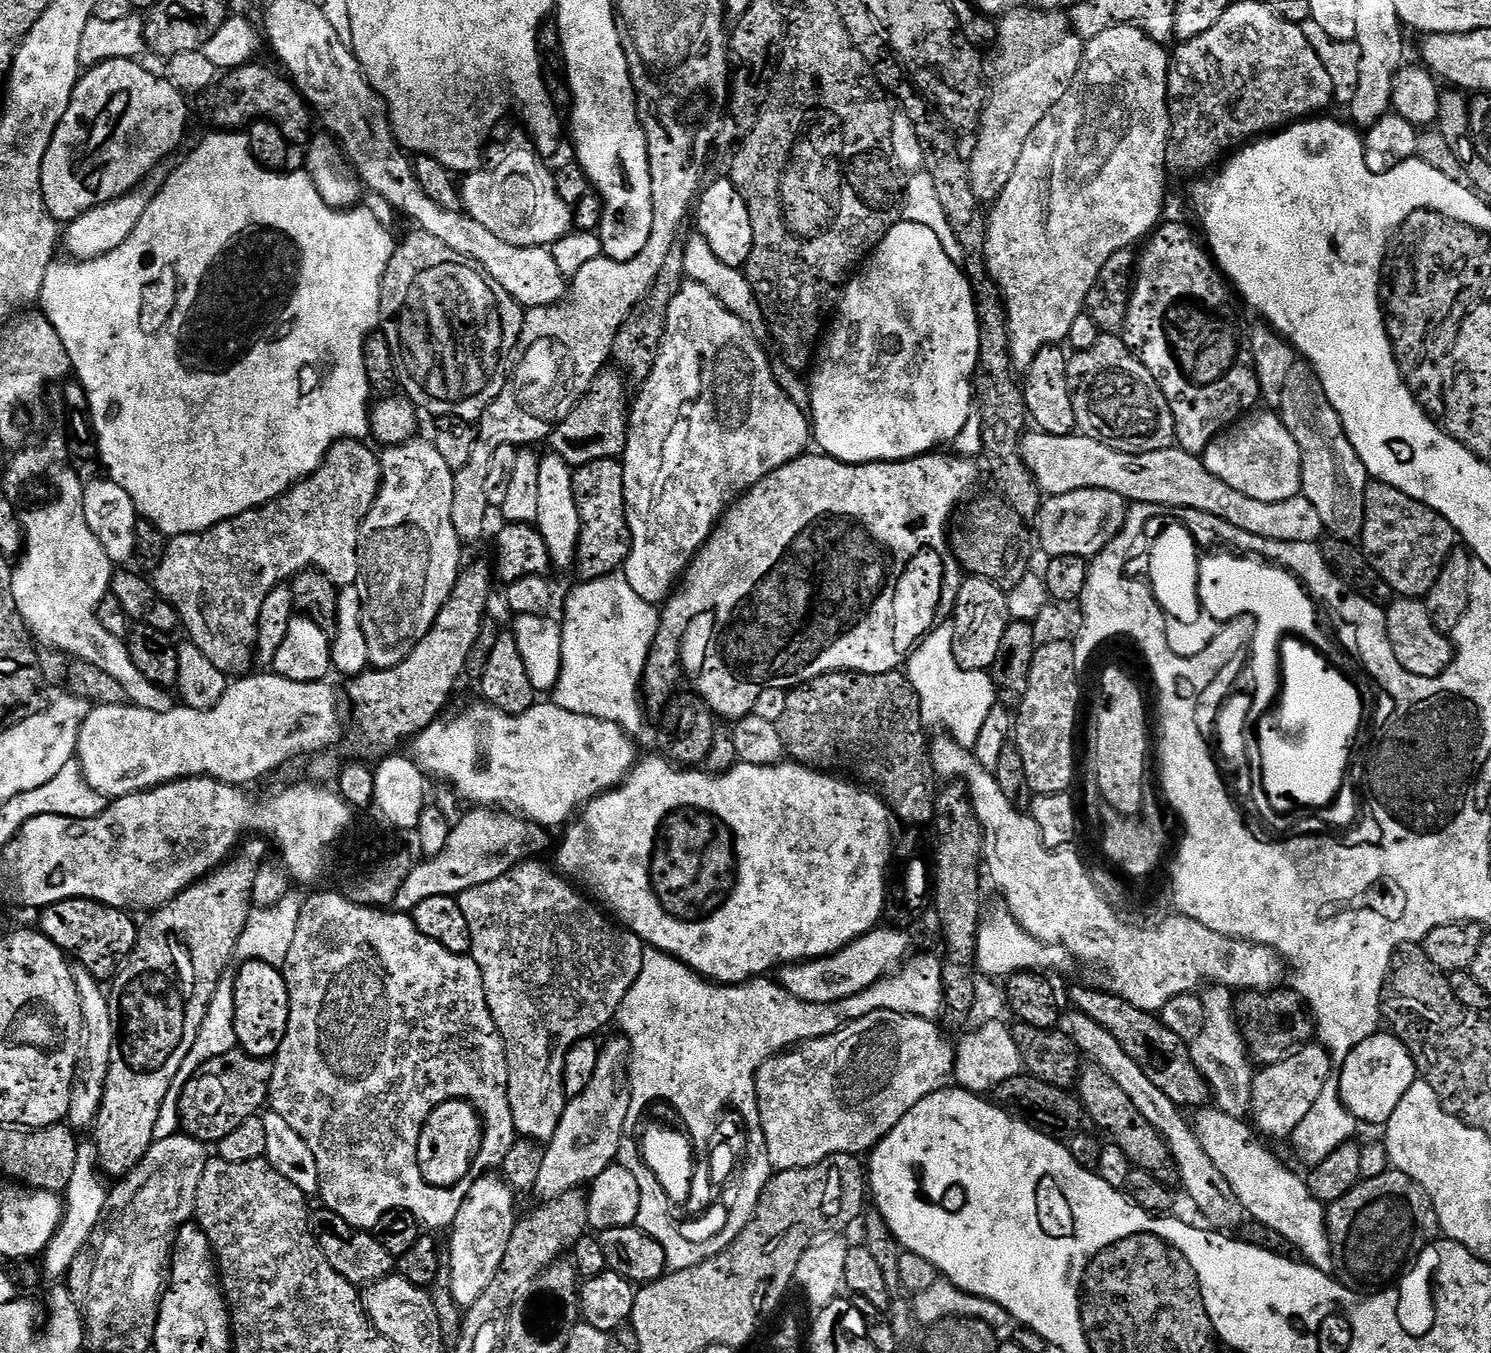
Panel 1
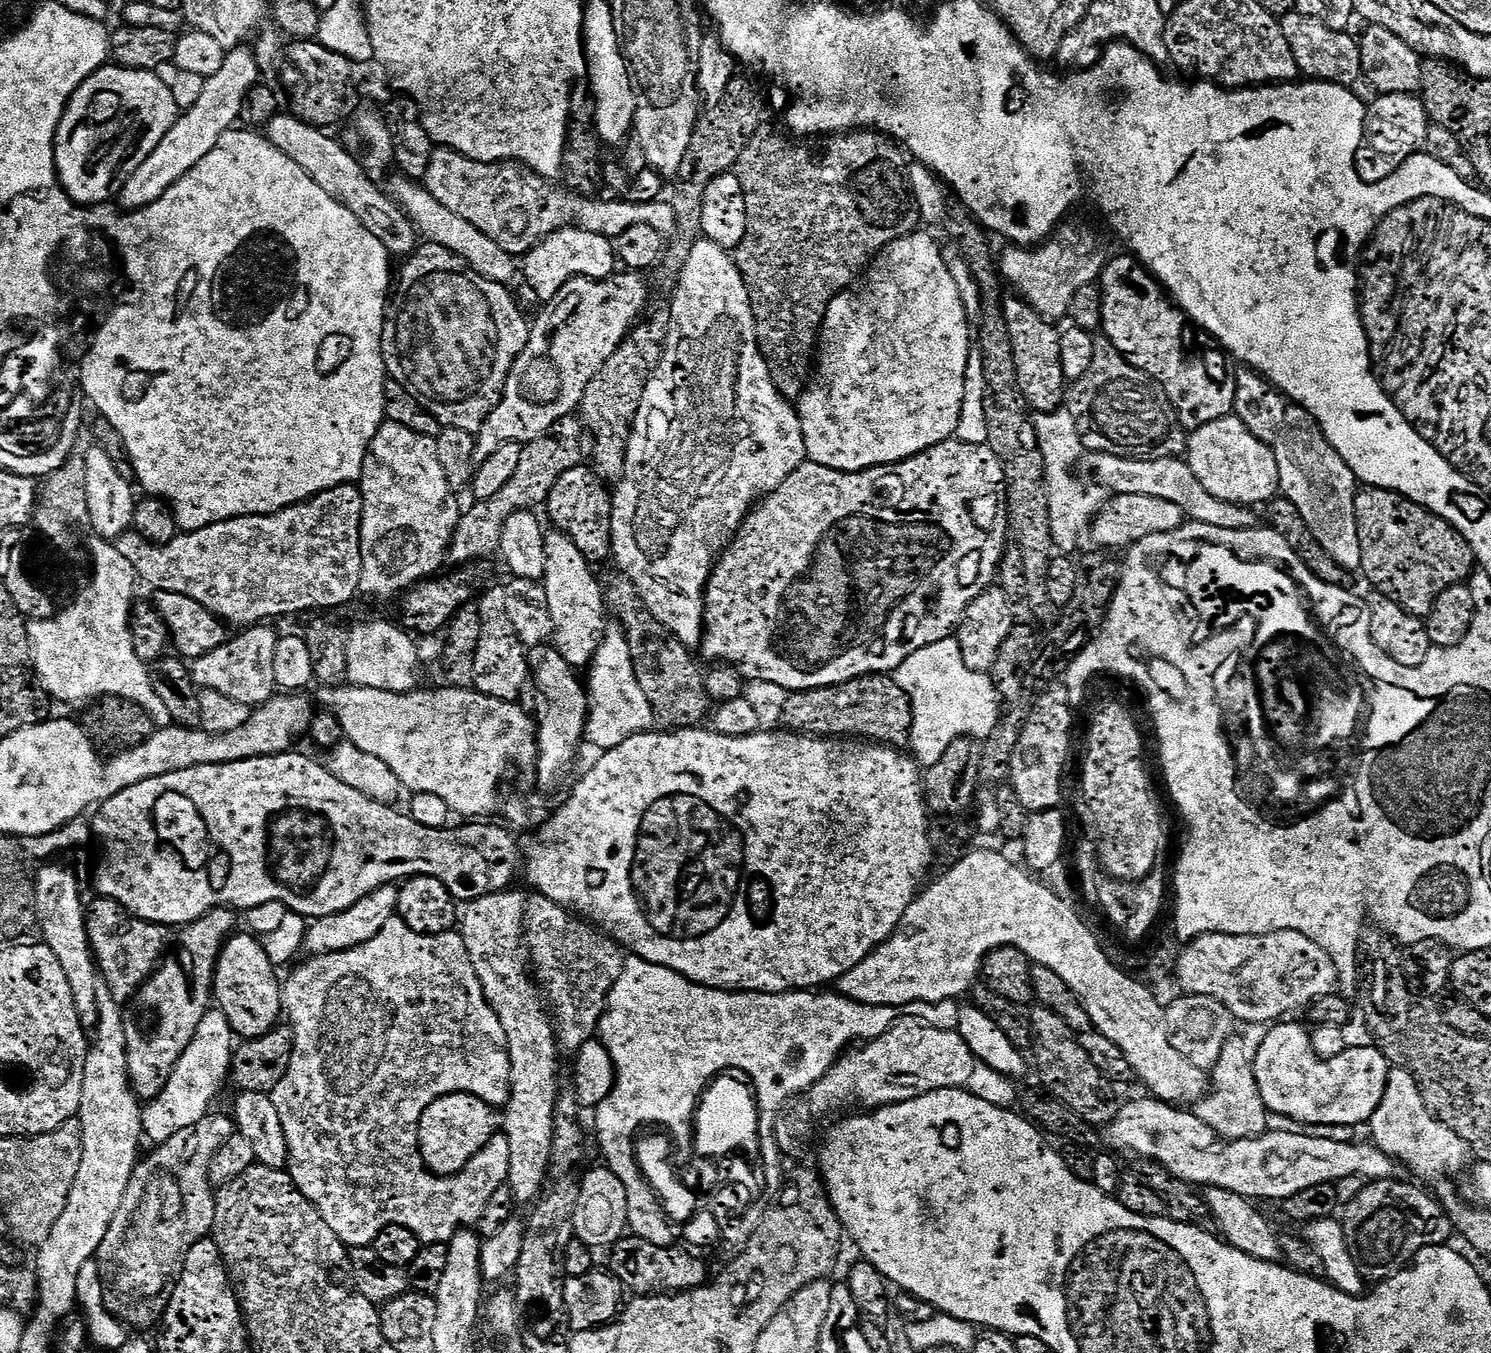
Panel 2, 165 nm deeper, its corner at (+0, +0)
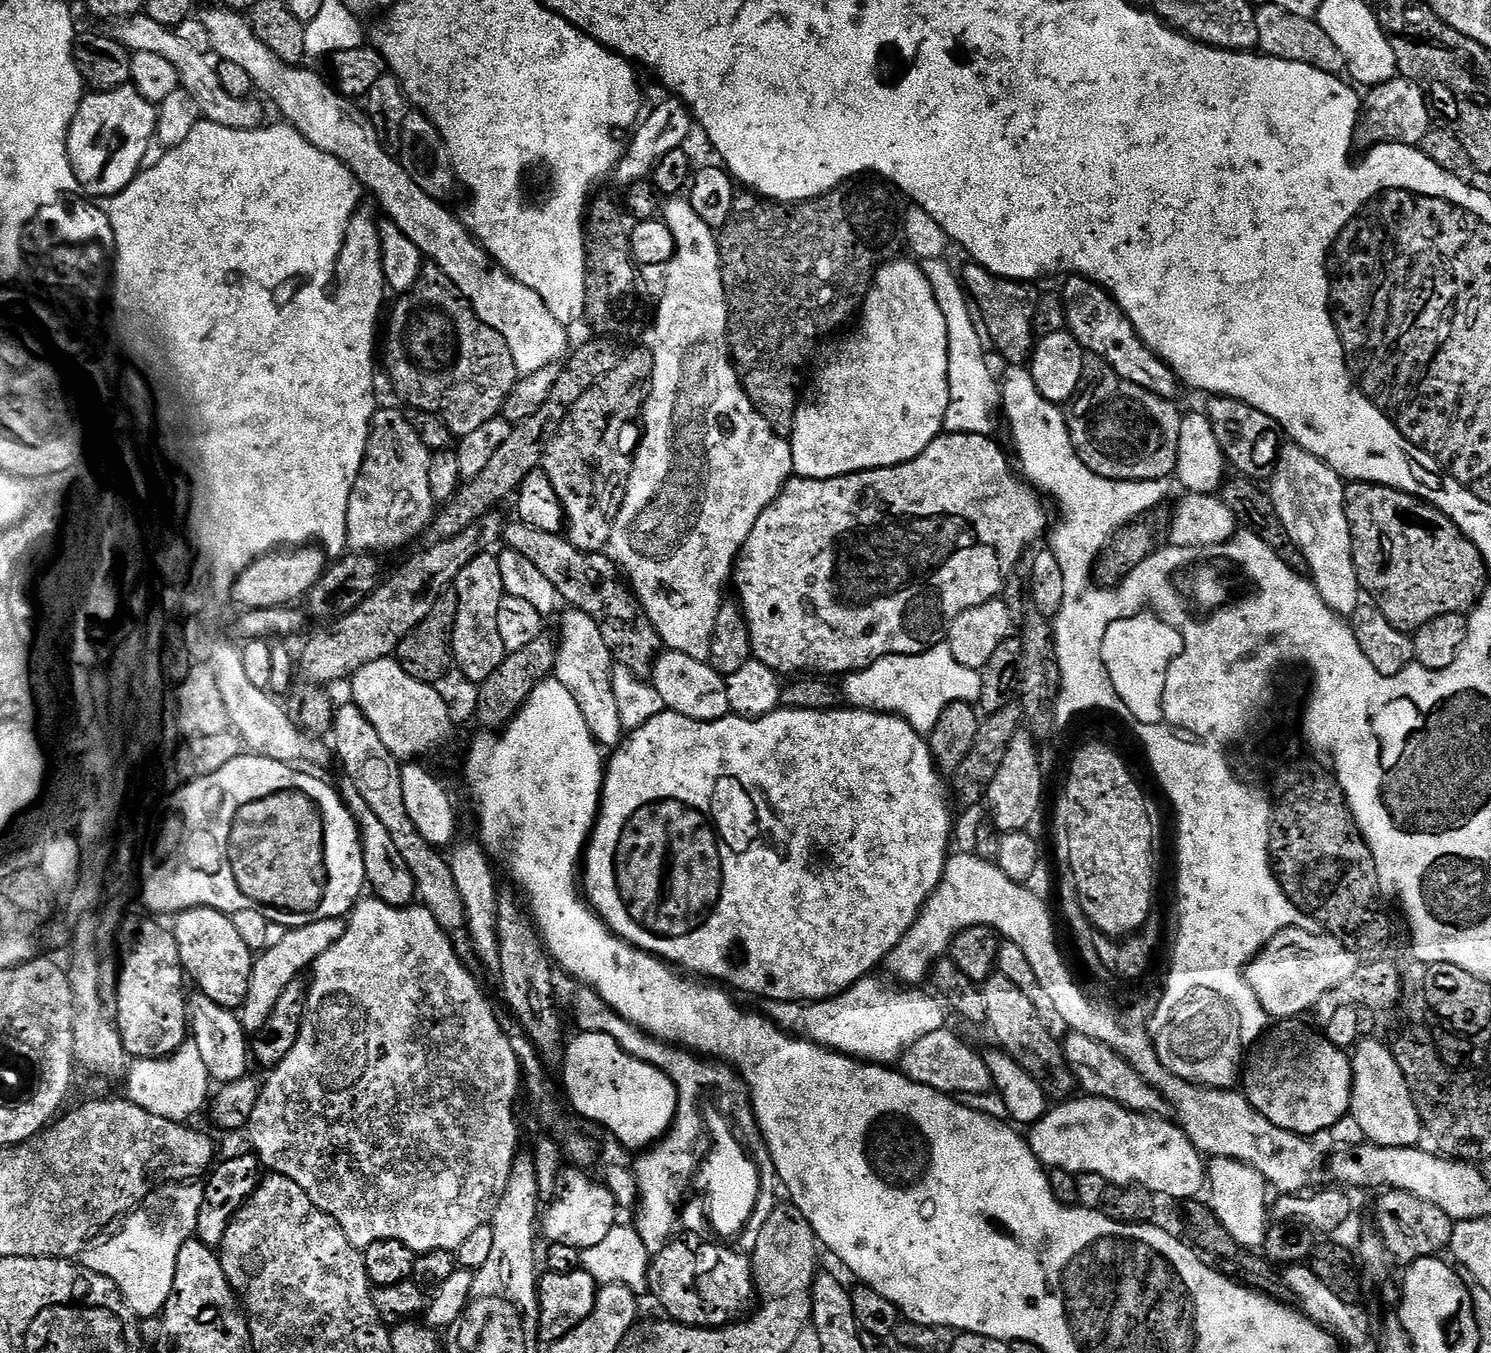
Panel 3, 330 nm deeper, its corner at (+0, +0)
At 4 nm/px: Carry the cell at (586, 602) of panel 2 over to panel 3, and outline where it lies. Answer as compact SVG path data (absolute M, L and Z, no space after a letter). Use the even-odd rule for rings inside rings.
M568 610L563 613L562 619L564 625L561 626L560 632L564 641L558 644L559 661L554 673L555 679L559 680L562 686L566 686L570 694L574 694L596 743L605 749L616 750L621 747L626 731L622 715L619 714L616 680L614 675L612 676L612 649L608 647L600 623L593 613Z

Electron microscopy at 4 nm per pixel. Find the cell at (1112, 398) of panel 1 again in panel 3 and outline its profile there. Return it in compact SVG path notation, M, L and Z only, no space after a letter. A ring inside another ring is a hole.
M1089 355L1084 361L1084 383L1067 413L1070 438L1076 452L1091 472L1107 480L1167 480L1178 462L1178 438L1182 434L1182 412L1167 396L1159 396L1134 382L1126 382L1104 360Z

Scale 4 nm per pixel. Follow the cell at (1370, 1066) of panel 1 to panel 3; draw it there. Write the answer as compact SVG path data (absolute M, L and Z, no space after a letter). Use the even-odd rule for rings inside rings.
M1292 1032L1281 1040L1270 1040L1272 1052L1252 1064L1252 1081L1246 1089L1249 1102L1274 1126L1296 1136L1327 1133L1352 1107L1352 1056L1312 1032Z

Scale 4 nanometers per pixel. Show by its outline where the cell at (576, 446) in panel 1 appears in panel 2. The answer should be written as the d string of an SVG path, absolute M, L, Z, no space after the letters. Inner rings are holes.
M571 415L554 422L554 426L550 426L548 432L543 432L529 444L523 445L518 468L506 486L492 498L475 501L472 504L473 508L465 516L463 513L457 519L452 540L448 543L447 559L452 559L453 565L463 566L474 560L495 557L502 526L506 526L506 518L510 518L516 512L539 509L539 504L541 507L547 501L554 482L558 482L558 478L562 478L566 470L581 467L584 444L580 441L580 432L582 436L581 421L575 415Z

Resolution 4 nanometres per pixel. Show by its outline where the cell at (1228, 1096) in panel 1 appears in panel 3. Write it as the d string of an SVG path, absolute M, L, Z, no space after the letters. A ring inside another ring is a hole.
M1213 1157L1206 1166L1206 1176L1212 1198L1208 1200L1212 1212L1226 1227L1227 1233L1243 1248L1263 1249L1270 1227L1270 1186L1252 1167L1234 1159Z

